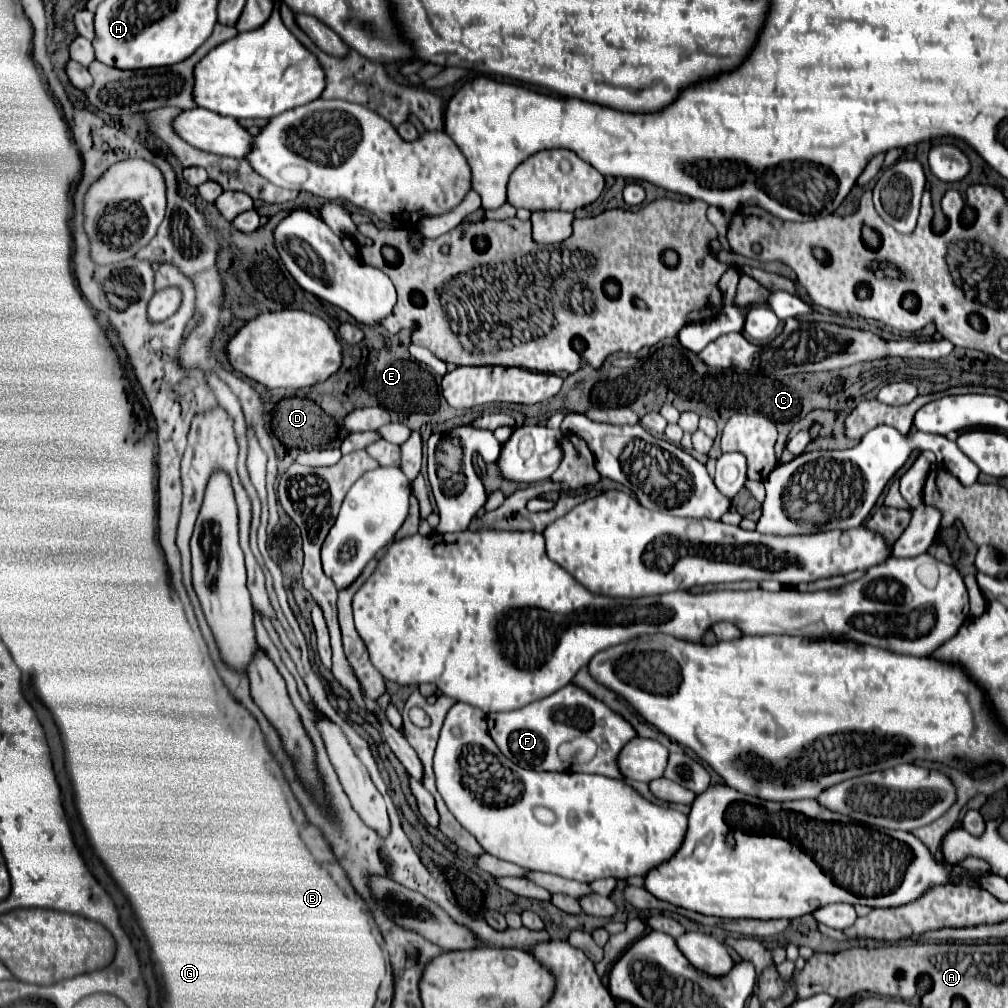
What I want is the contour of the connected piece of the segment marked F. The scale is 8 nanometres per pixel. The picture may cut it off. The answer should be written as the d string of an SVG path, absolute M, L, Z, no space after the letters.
M567 684L565 688L557 690L555 694L543 698L543 700L537 700L537 702L531 702L519 710L513 710L513 712L499 712L499 714L493 714L491 716L491 726L489 726L489 734L491 738L495 740L497 748L501 750L501 754L505 754L511 762L515 762L517 766L521 768L531 768L531 770L545 770L545 772L572 772L579 773L579 761L563 761L558 752L558 748L561 744L570 742L581 734L589 736L591 740L595 740L599 744L599 750L597 750L597 756L589 762L589 764L583 764L583 772L587 774L601 774L601 776L609 776L609 778L623 778L623 774L619 772L619 766L617 766L617 756L621 752L621 748L637 736L635 728L623 718L619 716L617 712L613 712L609 706L605 706L601 700L593 698L589 692L585 692L583 688L575 686L575 684Z

